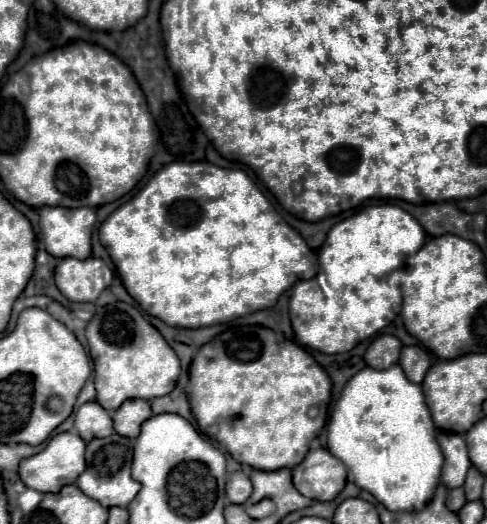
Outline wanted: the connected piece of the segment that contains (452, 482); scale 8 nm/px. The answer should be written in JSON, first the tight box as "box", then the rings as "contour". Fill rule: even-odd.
{"box":[438,433,470,489],"contour":[[[438,433],[438,443],[444,453],[444,469],[442,469],[442,483],[452,489],[452,487],[462,487],[466,473],[470,469],[470,459],[468,459],[468,449],[466,441],[458,433]]]}

